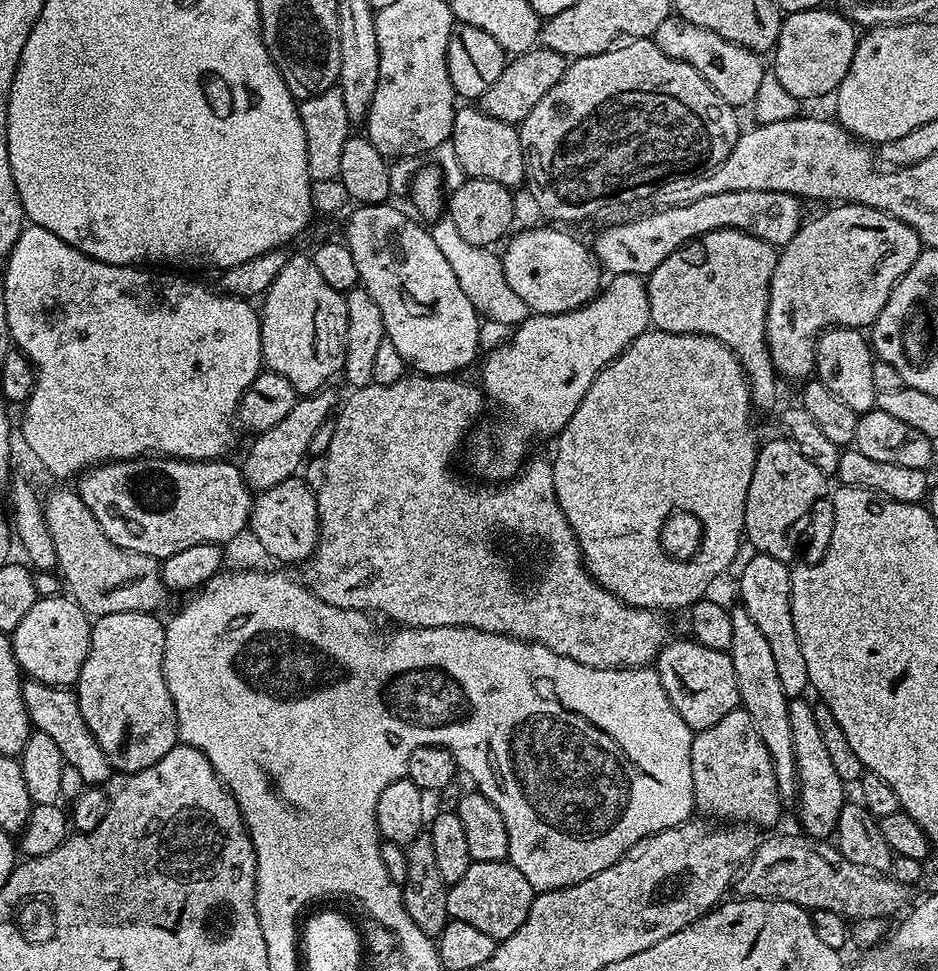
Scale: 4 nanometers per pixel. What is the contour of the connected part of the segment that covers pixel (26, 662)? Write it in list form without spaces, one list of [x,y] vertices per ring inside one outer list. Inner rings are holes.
[[[67,595],[41,596],[30,606],[26,618],[10,634],[12,653],[21,673],[29,680],[37,680],[55,688],[75,685],[82,674],[86,654],[92,637],[92,624],[87,612],[83,612]]]

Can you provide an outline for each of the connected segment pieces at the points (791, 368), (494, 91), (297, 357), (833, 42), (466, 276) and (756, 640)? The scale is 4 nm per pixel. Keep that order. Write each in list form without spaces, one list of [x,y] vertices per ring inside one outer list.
[[[837,203],[821,216],[805,219],[798,234],[779,249],[774,274],[770,278],[766,334],[768,349],[777,373],[781,377],[803,381],[816,371],[816,339],[828,328],[871,329],[882,314],[890,290],[900,281],[902,274],[914,266],[920,257],[922,245],[918,234],[906,222],[894,218],[877,208],[861,204]]]
[[[535,46],[520,55],[513,55],[507,61],[494,81],[494,86],[486,90],[478,98],[478,107],[486,114],[498,118],[507,124],[519,126],[522,121],[546,98],[546,93],[552,87],[558,86],[564,71],[568,69],[569,61],[562,54],[543,46]]]
[[[311,255],[292,256],[285,259],[278,278],[268,287],[262,297],[264,309],[259,309],[262,364],[267,371],[282,374],[297,394],[319,392],[329,383],[331,376],[339,377],[346,358],[346,302],[345,293],[334,290],[318,274]]]
[[[827,6],[787,13],[780,21],[780,33],[776,39],[776,46],[771,53],[771,71],[776,72],[778,80],[787,94],[799,102],[816,100],[819,96],[831,97],[840,87],[842,78],[846,78],[846,70],[850,70],[850,62],[854,58],[854,50],[858,39],[857,25],[853,24],[847,15],[831,12]]]
[[[441,218],[435,221],[430,231],[438,250],[442,250],[446,262],[450,262],[450,270],[456,272],[458,286],[462,286],[466,298],[470,298],[470,302],[485,321],[493,320],[496,324],[519,326],[522,321],[528,319],[530,313],[526,302],[522,302],[522,298],[518,298],[518,294],[510,290],[510,282],[506,282],[503,259],[497,253],[496,256],[492,253],[495,251],[470,246],[470,242],[466,242],[466,238],[458,234],[458,226],[454,226],[451,218]]]
[[[742,606],[731,609],[730,631],[734,633],[730,637],[728,647],[728,657],[734,662],[734,674],[738,674],[738,694],[740,695],[740,707],[754,721],[754,730],[758,730],[762,742],[766,742],[766,750],[770,750],[770,762],[774,762],[774,778],[778,782],[778,794],[781,801],[795,801],[798,796],[800,780],[796,777],[796,755],[794,754],[794,734],[790,730],[790,710],[788,709],[789,697],[786,690],[782,690],[782,681],[778,679],[778,669],[774,662],[774,657],[770,651],[770,646],[763,636],[762,630],[754,622],[750,614]]]

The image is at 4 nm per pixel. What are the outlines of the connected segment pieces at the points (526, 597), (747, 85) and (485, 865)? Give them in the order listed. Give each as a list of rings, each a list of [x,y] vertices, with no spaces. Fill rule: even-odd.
[[[406,374],[393,384],[370,383],[365,388],[355,389],[348,401],[341,403],[336,425],[332,428],[332,437],[328,440],[328,453],[322,463],[322,479],[316,493],[316,509],[320,523],[320,537],[316,540],[316,548],[303,565],[303,583],[322,602],[339,608],[349,608],[359,612],[375,613],[377,608],[384,616],[397,620],[397,625],[409,628],[441,628],[442,626],[458,626],[459,628],[477,628],[483,632],[509,635],[515,640],[530,640],[541,644],[554,654],[562,654],[566,658],[574,658],[574,662],[582,662],[591,668],[642,668],[651,665],[660,655],[660,649],[669,643],[667,615],[650,608],[635,608],[619,600],[610,590],[606,590],[592,577],[585,567],[583,553],[576,541],[570,522],[566,522],[566,514],[558,502],[558,494],[554,494],[554,474],[552,465],[547,459],[529,459],[524,467],[511,480],[499,486],[475,488],[464,480],[459,480],[452,473],[452,459],[456,451],[461,451],[466,437],[469,435],[468,424],[477,423],[476,415],[486,405],[486,397],[475,383],[467,384],[455,375],[425,376],[423,374]]]
[[[675,14],[668,16],[666,22],[658,26],[654,39],[662,54],[672,60],[686,62],[686,66],[694,66],[694,70],[698,70],[709,86],[733,108],[740,110],[743,104],[748,106],[753,103],[766,71],[765,61],[763,64],[757,53],[734,42],[726,42],[726,38],[714,34],[714,30],[702,30],[702,26],[694,26],[694,22],[686,22]]]
[[[507,860],[498,862],[473,862],[458,878],[458,882],[450,885],[446,894],[446,910],[451,919],[467,922],[477,930],[490,934],[490,938],[502,941],[510,938],[522,922],[526,922],[526,914],[530,914],[530,906],[534,890],[522,870],[518,870]]]

